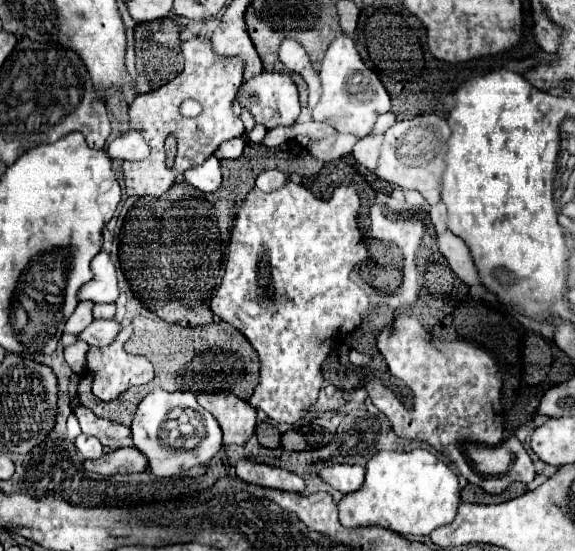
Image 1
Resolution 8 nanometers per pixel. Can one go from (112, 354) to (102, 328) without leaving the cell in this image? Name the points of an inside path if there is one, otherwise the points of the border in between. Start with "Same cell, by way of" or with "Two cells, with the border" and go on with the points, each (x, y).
Two cells, with the border (90, 346), (106, 347), (107, 345), (112, 345), (122, 329)

